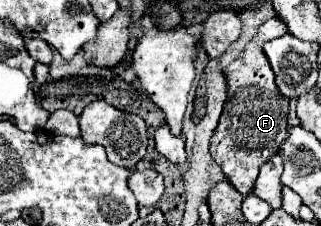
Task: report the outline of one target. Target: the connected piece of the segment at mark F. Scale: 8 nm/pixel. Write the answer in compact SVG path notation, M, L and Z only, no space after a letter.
M278 17L262 23L254 39L246 45L246 49L228 65L224 67L226 77L226 93L228 99L224 103L224 111L220 115L218 127L212 135L210 155L220 165L226 179L240 195L250 195L254 181L258 177L260 165L264 165L274 153L280 151L284 139L288 137L288 99L278 91L274 83L274 73L262 53L262 45L270 39L286 35L288 29L282 25Z

